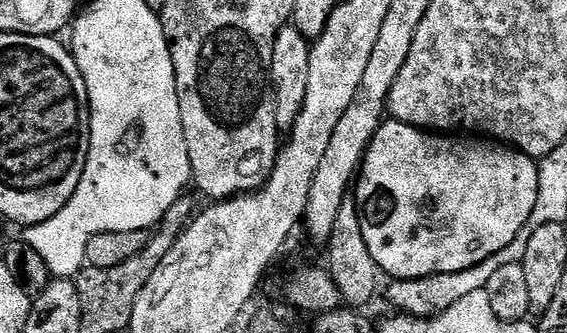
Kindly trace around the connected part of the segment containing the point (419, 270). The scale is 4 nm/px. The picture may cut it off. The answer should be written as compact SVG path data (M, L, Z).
M386 120L377 128L377 133L369 142L369 149L365 153L365 160L361 162L359 176L355 181L355 196L357 206L361 209L361 226L363 239L367 239L367 247L371 251L371 259L375 259L378 270L382 274L390 273L390 278L420 279L430 277L436 273L458 273L474 269L479 263L491 259L497 253L504 254L518 240L521 232L526 232L531 211L535 211L535 201L539 199L539 165L534 158L526 153L512 148L504 143L492 139L470 139L465 135L438 135L433 131L417 129L402 121Z

